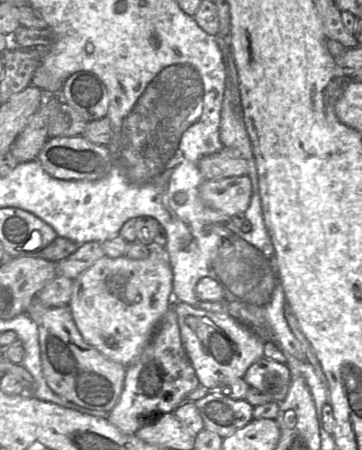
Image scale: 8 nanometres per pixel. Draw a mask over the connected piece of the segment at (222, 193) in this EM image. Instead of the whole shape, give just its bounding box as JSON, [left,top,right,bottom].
[199,175,252,217]

